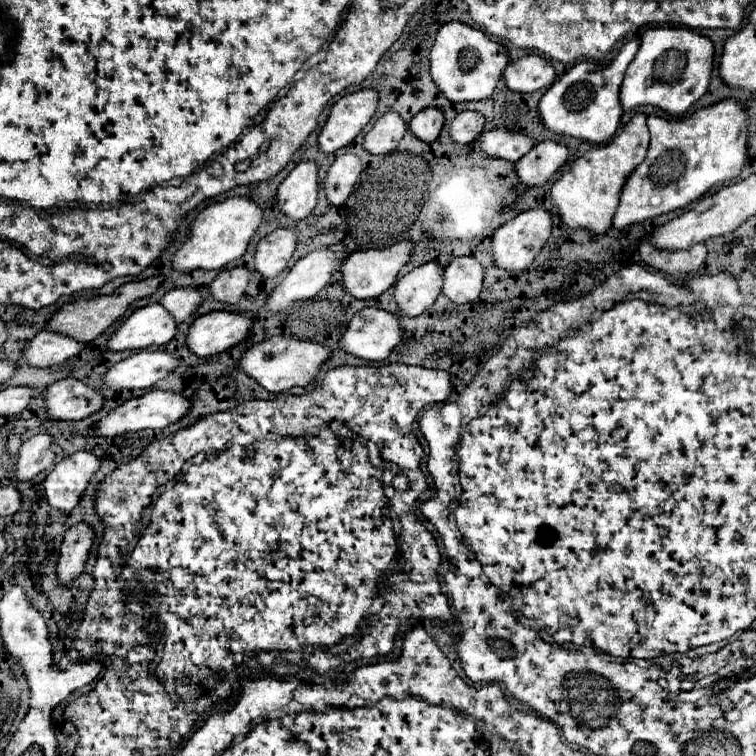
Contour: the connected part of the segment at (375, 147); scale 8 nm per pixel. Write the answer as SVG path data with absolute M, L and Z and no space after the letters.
M389 111L383 117L379 117L373 129L365 135L363 149L369 151L371 155L385 155L399 145L405 131L407 131L405 121L397 113Z

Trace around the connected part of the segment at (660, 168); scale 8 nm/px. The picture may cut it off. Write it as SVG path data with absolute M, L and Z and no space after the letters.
M723 99L707 109L699 109L685 119L669 121L651 115L647 117L647 127L651 133L649 151L623 185L621 203L613 217L615 229L625 229L691 205L715 185L737 179L747 159L747 113L733 99Z

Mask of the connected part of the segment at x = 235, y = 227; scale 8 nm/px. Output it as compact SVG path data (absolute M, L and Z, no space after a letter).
M231 197L221 203L213 203L193 219L189 239L173 255L171 267L179 273L189 273L193 269L209 271L225 267L247 251L247 245L255 235L259 223L261 223L261 209L249 199Z

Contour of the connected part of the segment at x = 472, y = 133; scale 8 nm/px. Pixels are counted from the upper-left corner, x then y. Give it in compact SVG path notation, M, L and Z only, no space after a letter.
M463 111L449 125L449 135L457 145L469 145L483 133L483 125L483 115L475 111Z

